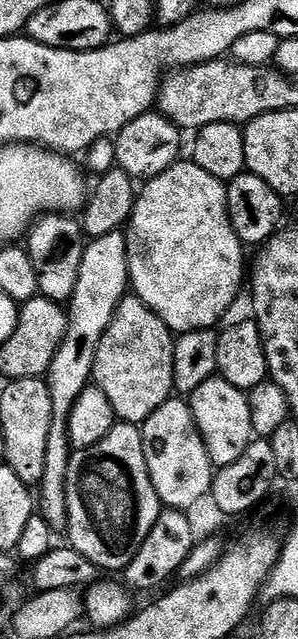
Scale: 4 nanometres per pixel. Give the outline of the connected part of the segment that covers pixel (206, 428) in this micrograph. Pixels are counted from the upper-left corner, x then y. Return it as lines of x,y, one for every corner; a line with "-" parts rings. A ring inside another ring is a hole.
213,377
202,381
202,385
192,391
190,406
198,425
198,433
202,433
202,441
206,445
208,456
212,458
213,468
234,465
234,461
246,453
254,438
247,394
230,385
230,381

